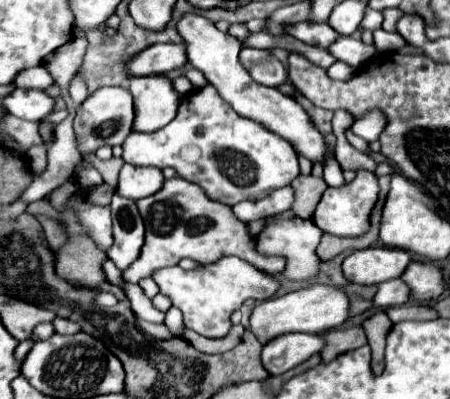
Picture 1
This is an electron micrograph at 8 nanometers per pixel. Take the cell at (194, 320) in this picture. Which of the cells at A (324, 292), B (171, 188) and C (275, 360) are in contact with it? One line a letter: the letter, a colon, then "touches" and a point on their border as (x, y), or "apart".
A: touches (264, 299)
B: touches (239, 258)
C: apart

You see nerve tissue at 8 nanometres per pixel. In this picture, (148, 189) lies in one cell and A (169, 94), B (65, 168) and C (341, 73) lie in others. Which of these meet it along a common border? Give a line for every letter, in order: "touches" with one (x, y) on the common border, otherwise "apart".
A: apart
B: apart
C: apart

